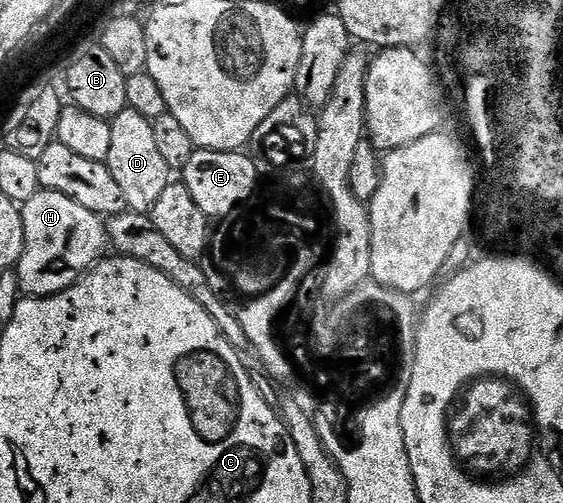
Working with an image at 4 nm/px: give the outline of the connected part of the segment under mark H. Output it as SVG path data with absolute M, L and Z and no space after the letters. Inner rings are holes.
M40 189L21 208L25 223L25 251L21 251L17 272L19 288L26 296L48 297L65 291L108 252L104 218L89 211L89 207L81 207L81 203L73 203L69 195Z

